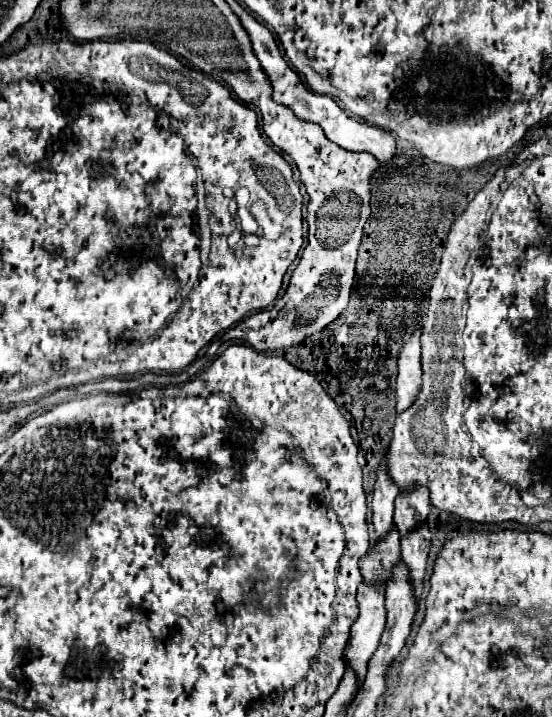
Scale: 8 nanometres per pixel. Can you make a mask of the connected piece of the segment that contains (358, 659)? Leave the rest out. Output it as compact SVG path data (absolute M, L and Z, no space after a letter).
M362 583L356 595L356 601L358 601L360 615L350 627L348 645L344 649L344 661L356 673L356 679L358 679L356 693L358 693L368 671L368 661L378 649L380 635L384 631L384 621L386 621L384 589L372 589L370 585Z

